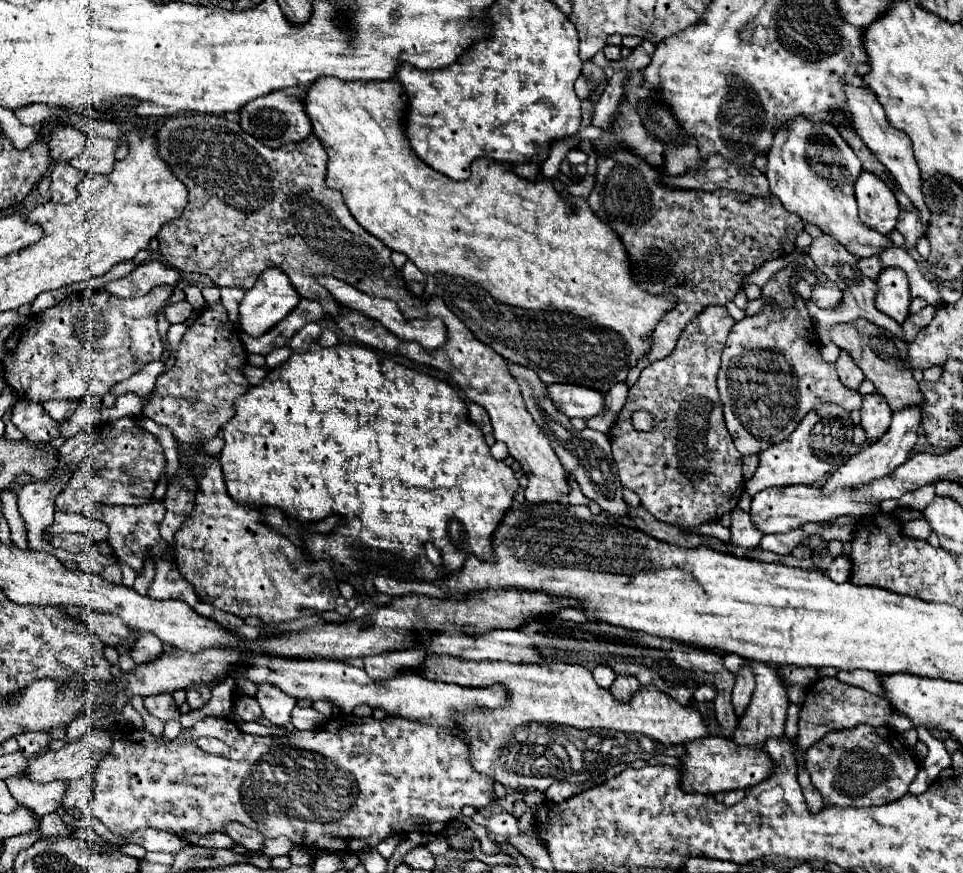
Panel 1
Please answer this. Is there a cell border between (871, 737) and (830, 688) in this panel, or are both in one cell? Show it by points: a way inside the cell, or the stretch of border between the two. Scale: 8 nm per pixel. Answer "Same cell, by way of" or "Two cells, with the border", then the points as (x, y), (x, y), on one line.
Two cells, with the border (803, 754), (817, 740), (820, 740), (832, 731), (846, 731), (846, 729), (856, 728), (863, 724), (873, 728), (888, 727)

